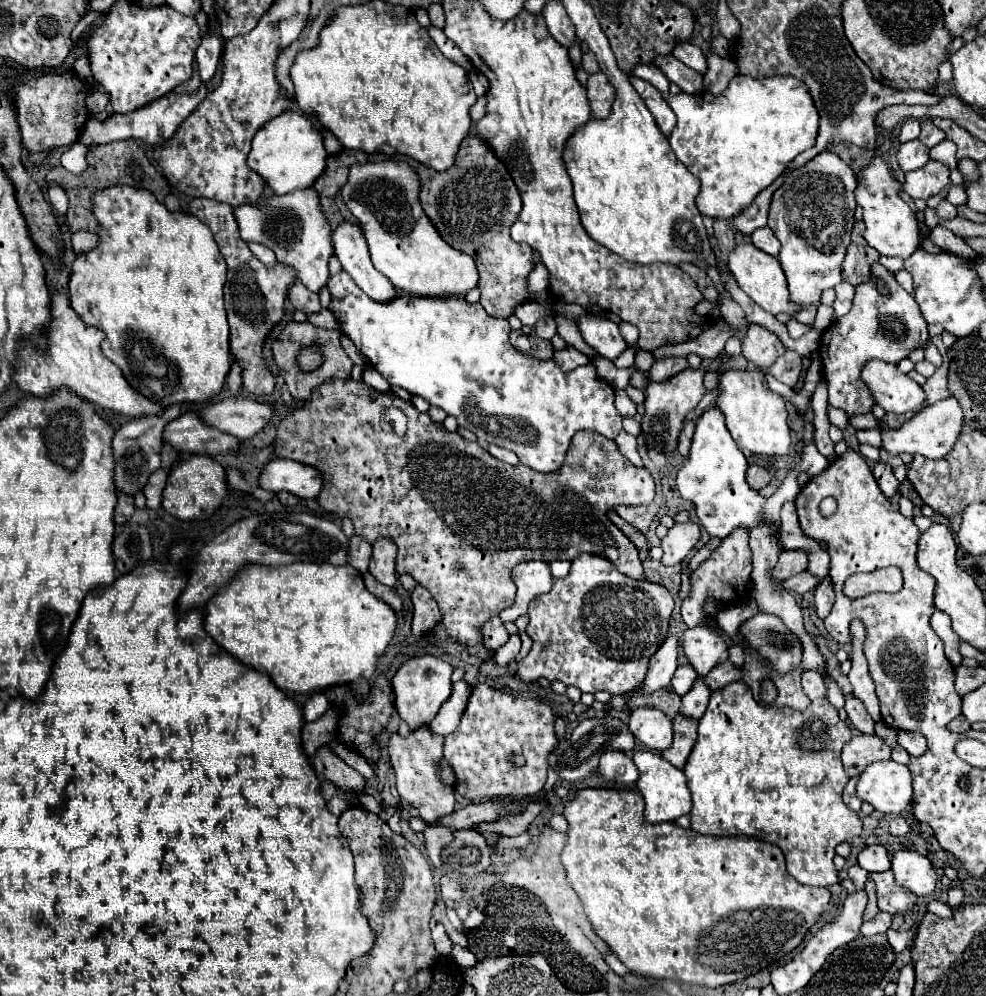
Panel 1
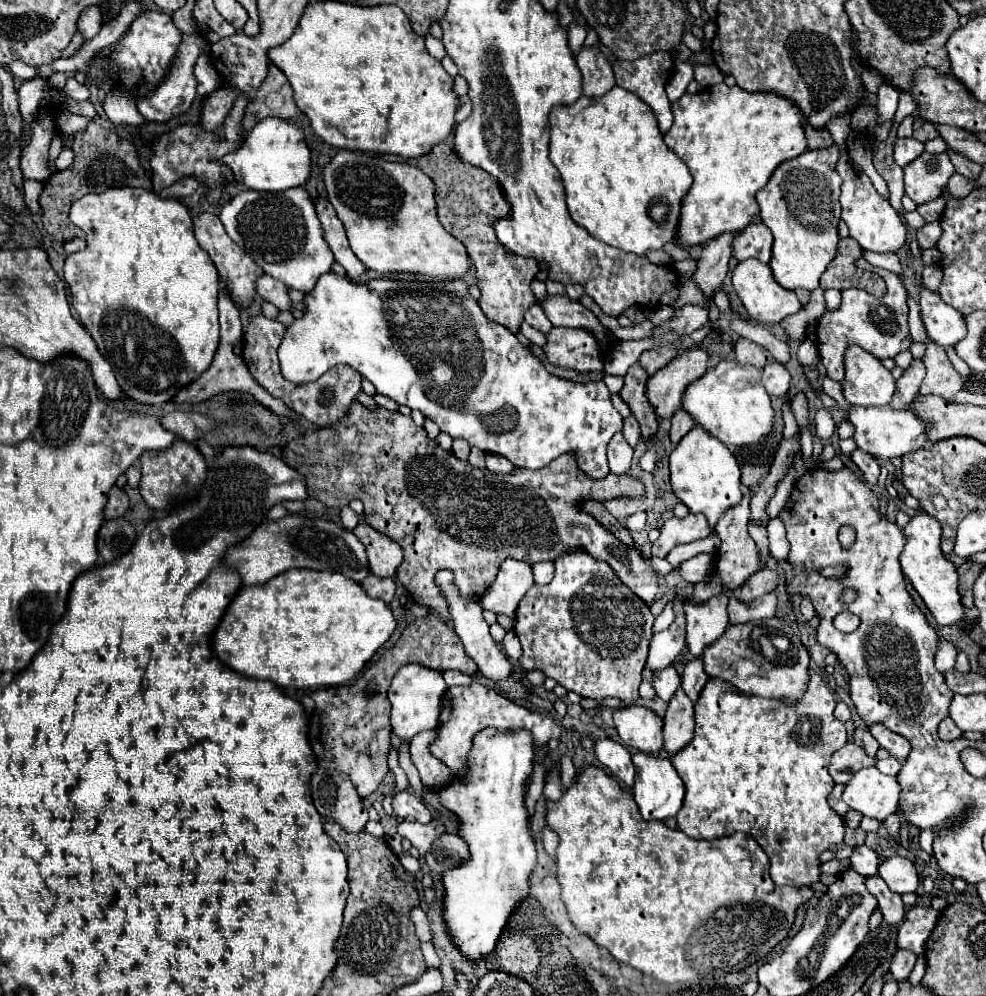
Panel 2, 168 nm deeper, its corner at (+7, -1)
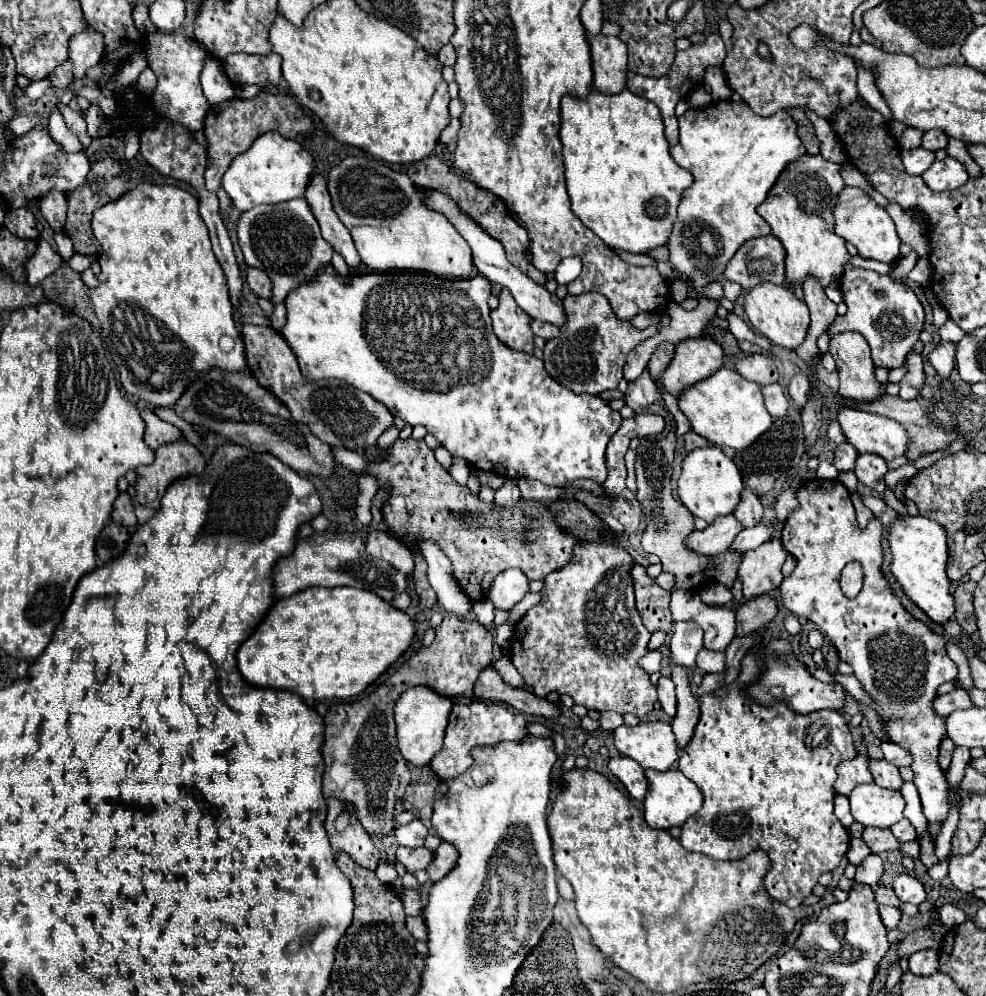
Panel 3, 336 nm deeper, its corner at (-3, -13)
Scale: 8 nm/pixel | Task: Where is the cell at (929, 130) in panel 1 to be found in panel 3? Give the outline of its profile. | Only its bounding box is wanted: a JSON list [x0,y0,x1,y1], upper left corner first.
[922,129,948,151]

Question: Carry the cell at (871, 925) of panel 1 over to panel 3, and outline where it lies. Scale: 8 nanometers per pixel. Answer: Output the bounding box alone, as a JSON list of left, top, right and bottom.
[878,905,902,929]

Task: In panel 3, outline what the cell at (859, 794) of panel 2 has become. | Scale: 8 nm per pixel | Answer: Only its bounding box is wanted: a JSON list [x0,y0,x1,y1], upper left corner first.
[848,783,904,827]

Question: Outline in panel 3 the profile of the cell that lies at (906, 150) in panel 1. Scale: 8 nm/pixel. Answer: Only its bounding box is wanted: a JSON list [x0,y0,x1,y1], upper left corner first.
[902,147,936,175]

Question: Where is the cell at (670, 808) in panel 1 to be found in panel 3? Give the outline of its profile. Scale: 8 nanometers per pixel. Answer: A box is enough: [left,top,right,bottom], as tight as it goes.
[644,769,702,829]

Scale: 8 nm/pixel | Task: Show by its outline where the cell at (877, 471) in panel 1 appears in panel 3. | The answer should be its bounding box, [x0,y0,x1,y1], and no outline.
[854,453,888,493]

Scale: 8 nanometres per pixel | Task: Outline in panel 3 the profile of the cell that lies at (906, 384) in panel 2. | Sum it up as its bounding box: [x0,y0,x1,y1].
[900,351,924,399]

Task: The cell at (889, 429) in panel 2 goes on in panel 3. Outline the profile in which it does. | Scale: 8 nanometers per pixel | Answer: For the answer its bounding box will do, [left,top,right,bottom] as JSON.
[838,409,908,461]

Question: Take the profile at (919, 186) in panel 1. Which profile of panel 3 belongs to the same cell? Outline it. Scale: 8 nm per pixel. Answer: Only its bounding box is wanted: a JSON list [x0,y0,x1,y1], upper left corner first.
[922,157,968,191]

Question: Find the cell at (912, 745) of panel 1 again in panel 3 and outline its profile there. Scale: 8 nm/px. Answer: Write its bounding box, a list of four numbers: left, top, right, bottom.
[882,741,912,767]

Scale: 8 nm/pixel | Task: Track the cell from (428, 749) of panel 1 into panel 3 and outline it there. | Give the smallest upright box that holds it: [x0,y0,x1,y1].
[394,819,428,849]

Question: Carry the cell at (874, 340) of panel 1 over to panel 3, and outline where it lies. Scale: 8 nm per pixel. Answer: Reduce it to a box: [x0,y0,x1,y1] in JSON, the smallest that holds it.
[830,267,924,367]

